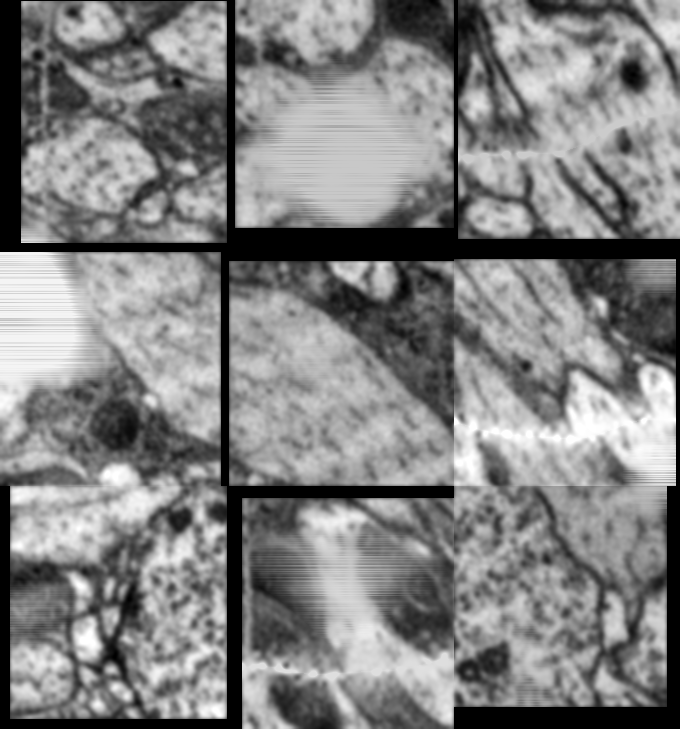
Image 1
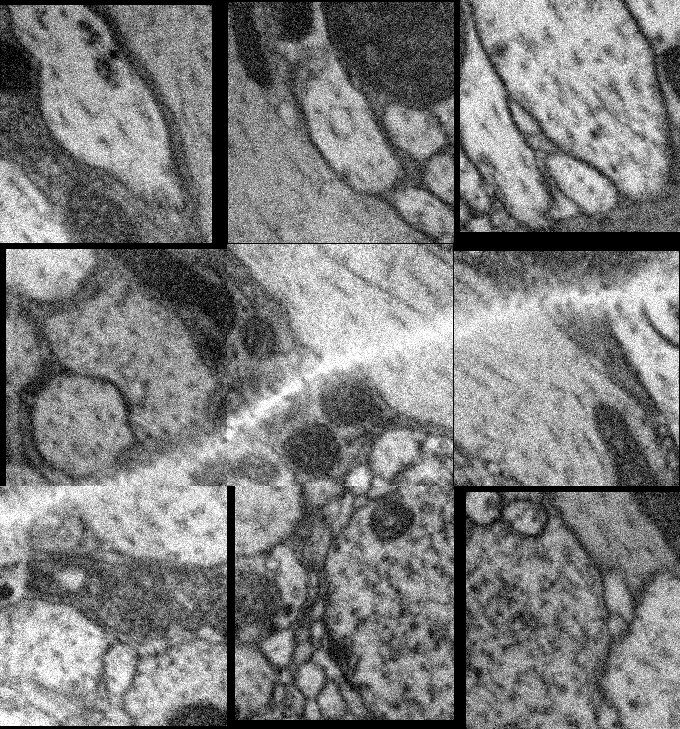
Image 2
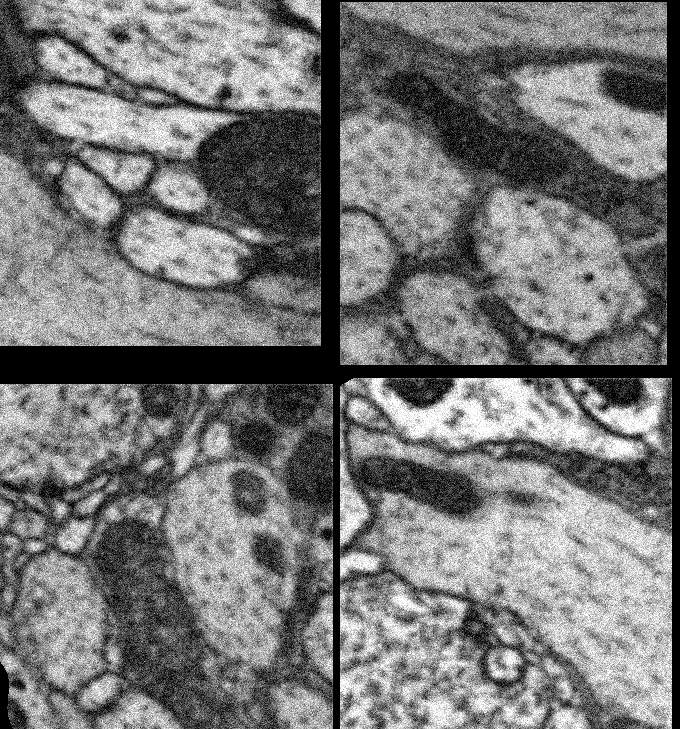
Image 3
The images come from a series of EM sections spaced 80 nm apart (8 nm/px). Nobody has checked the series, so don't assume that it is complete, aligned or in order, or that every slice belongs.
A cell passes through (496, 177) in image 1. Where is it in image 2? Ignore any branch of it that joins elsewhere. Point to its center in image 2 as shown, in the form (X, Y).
(449, 182)

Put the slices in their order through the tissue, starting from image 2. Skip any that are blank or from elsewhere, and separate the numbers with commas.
2, 3, 1

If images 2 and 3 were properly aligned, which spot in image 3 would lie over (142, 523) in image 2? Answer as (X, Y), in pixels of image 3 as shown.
(236, 629)

